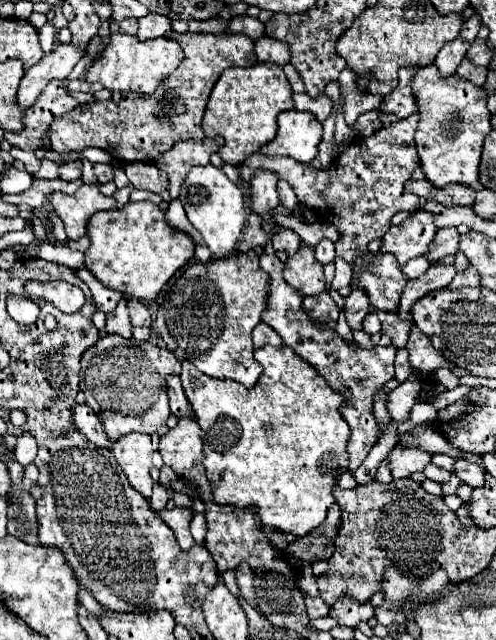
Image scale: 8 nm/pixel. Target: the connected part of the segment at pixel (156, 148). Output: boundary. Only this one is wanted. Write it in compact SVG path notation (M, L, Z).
M168 32L170 40L178 42L184 50L184 60L182 64L156 88L154 94L134 94L134 92L122 92L120 102L108 100L108 102L90 102L90 104L80 104L72 112L62 114L58 120L54 120L50 128L50 142L52 150L56 152L82 152L88 146L102 148L110 152L116 160L120 162L154 162L158 156L162 156L166 150L170 150L176 142L184 140L202 140L202 116L208 104L208 96L220 78L220 74L226 68L232 66L252 66L256 64L256 54L254 54L254 42L244 36L244 34L178 34L178 32Z

